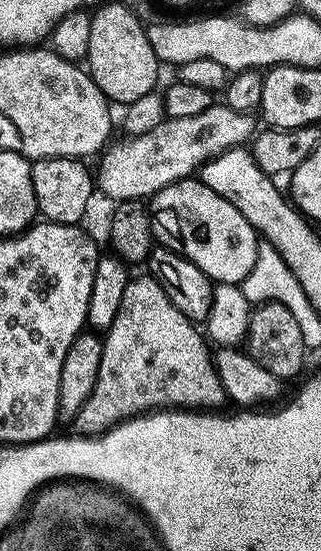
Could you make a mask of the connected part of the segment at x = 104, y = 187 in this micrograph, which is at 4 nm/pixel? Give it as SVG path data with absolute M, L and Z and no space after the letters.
M214 104L207 111L201 112L197 116L189 116L188 119L168 117L165 124L153 128L147 134L123 140L120 146L112 145L102 155L103 163L99 166L99 174L97 170L98 189L105 197L112 198L115 204L149 200L165 188L198 175L201 168L212 159L220 157L230 150L246 147L257 134L253 119L255 118L250 113L242 114L226 104Z

